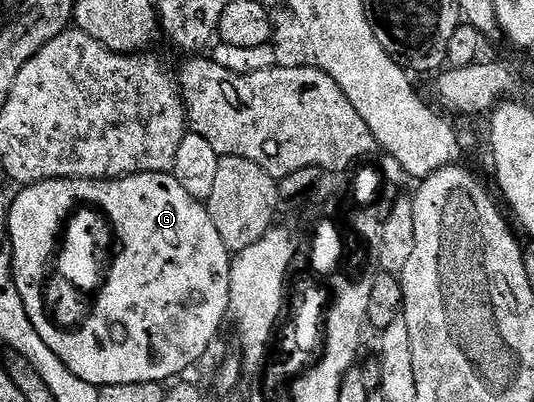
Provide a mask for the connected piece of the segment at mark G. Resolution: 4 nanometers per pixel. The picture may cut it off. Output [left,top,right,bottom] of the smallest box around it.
[20,173,232,386]

